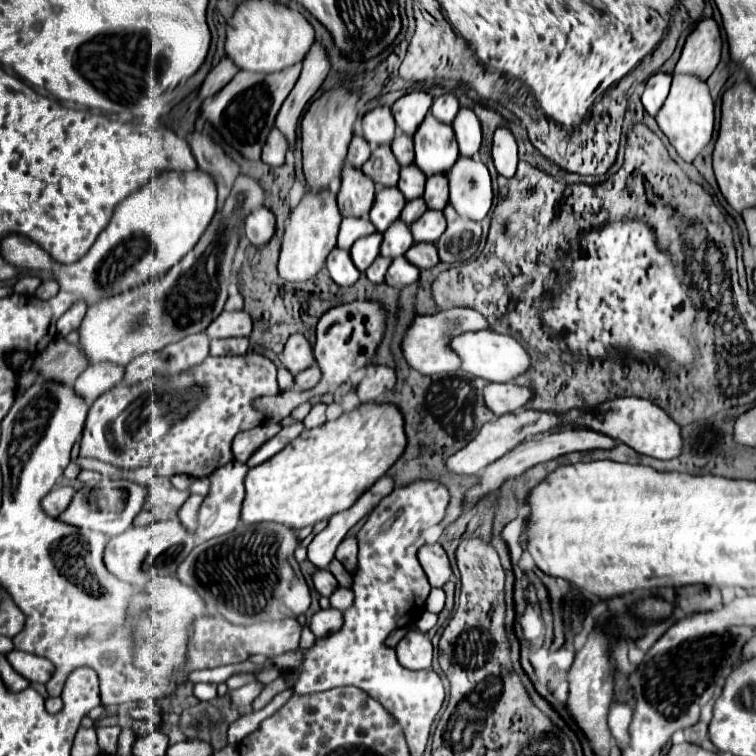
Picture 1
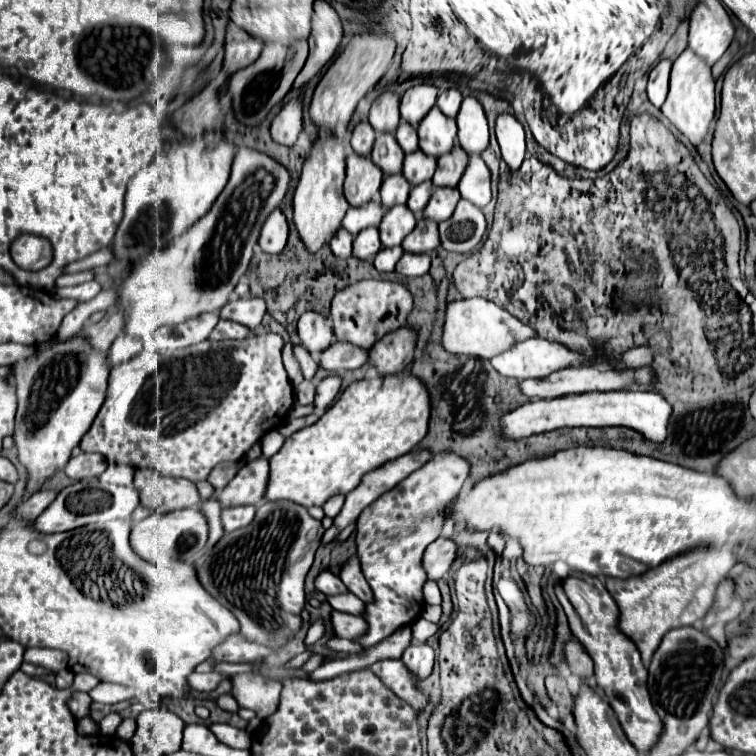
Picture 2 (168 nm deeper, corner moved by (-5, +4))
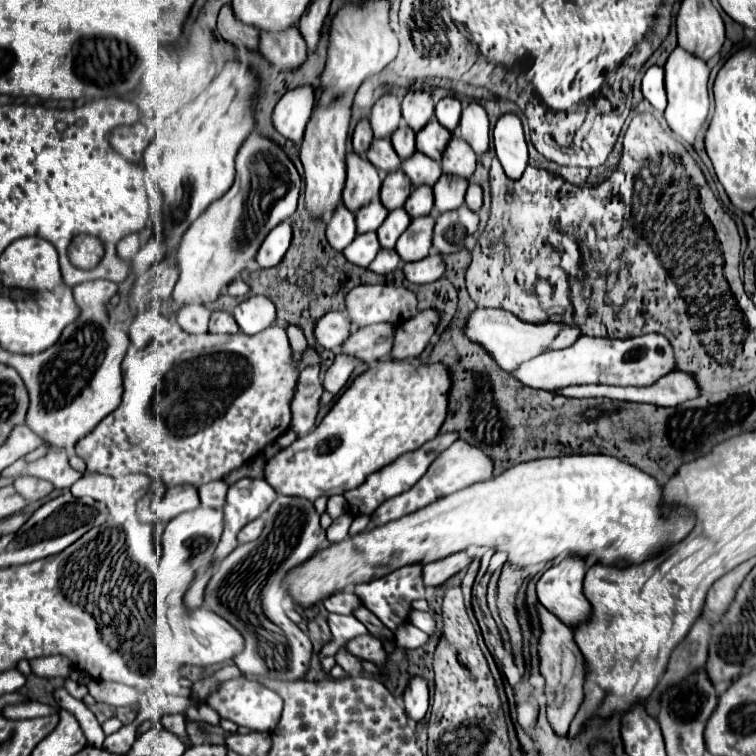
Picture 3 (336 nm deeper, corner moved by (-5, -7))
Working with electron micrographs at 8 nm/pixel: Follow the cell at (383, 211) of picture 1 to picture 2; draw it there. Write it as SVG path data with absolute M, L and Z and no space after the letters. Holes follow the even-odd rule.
M402 173L384 177L382 187L380 187L380 195L382 195L382 205L386 209L406 203L408 193L410 193L410 183L406 181L406 177Z

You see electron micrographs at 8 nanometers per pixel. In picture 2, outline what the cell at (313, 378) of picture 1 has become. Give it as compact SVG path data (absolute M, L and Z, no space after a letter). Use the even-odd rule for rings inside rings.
M346 341L332 343L322 355L320 365L328 371L344 371L344 369L356 369L362 367L368 361L368 351L358 349L356 345L346 345Z

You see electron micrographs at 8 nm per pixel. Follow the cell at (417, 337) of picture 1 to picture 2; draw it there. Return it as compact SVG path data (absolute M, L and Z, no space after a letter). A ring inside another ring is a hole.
M460 299L448 305L442 343L444 343L444 349L450 353L492 359L494 355L502 353L502 349L510 349L510 345L516 345L518 341L526 341L530 337L538 337L536 329L524 325L520 319L510 315L500 305L486 299Z

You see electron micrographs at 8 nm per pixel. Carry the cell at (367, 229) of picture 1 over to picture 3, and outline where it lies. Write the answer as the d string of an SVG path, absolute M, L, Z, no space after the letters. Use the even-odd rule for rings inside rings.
M374 198L366 208L360 208L356 214L356 232L358 234L366 234L366 232L374 232L382 226L382 222L386 220L388 210L382 206L382 202L378 198Z

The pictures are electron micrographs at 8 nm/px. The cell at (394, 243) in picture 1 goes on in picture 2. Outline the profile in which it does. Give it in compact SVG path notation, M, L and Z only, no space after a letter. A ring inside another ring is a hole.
M398 205L394 209L388 209L380 223L380 241L384 247L400 245L402 239L416 227L414 213L406 205Z

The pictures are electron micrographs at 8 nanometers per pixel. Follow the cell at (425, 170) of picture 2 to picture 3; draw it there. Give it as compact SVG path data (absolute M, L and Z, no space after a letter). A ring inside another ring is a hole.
M414 152L414 156L410 156L410 160L404 160L402 172L410 178L414 188L416 186L434 186L438 182L438 178L442 176L440 164L430 160L422 152Z

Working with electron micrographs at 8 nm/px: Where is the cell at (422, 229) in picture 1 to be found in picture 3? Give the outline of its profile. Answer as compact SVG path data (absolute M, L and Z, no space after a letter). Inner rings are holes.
M440 176L438 184L434 184L434 212L450 212L464 204L464 192L468 188L468 180L458 180L458 176Z

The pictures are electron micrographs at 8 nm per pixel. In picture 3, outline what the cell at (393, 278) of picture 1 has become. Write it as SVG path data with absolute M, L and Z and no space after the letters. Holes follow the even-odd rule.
M430 254L420 262L404 264L404 276L414 284L436 282L438 278L442 278L442 274L444 274L444 262L440 254Z

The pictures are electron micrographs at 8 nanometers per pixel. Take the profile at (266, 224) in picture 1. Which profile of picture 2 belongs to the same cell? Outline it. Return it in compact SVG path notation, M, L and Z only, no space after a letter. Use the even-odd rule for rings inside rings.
M274 209L266 219L258 245L264 253L280 253L288 241L288 221L280 209Z

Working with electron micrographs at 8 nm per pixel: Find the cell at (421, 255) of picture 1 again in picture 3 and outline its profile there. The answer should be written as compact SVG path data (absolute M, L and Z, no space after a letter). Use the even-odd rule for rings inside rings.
M424 216L418 220L412 220L410 228L398 238L396 252L404 262L416 262L430 254L432 246L432 230L434 230L434 218Z

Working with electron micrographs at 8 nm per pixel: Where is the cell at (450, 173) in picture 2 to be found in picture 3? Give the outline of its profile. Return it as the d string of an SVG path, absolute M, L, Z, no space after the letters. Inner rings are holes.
M452 136L442 158L442 172L468 180L474 174L474 170L476 170L474 150L464 140L458 140L456 136Z

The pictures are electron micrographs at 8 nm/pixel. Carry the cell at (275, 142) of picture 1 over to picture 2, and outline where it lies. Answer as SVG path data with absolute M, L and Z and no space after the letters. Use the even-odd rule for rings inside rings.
M292 97L282 105L280 113L274 117L270 133L276 143L292 147L300 131L302 131L302 97Z

